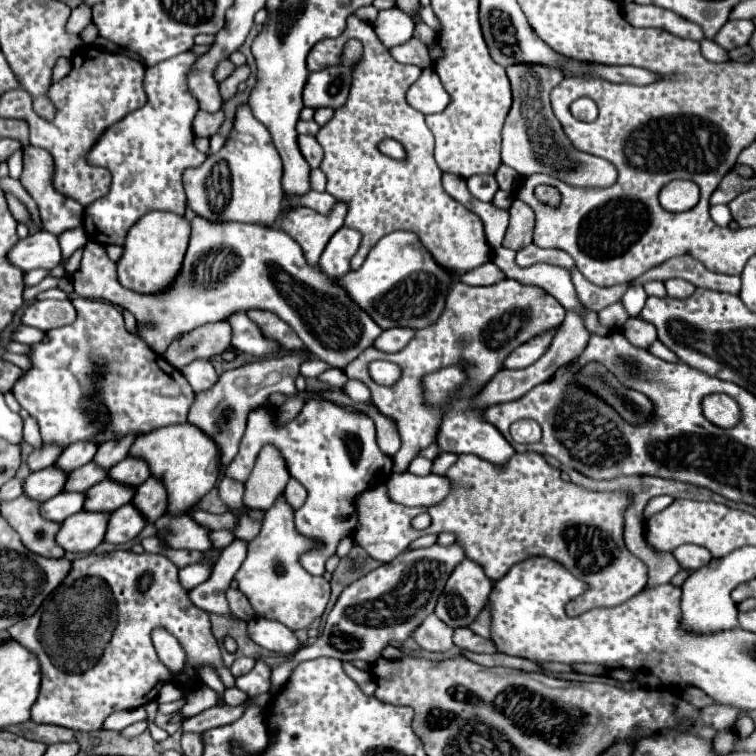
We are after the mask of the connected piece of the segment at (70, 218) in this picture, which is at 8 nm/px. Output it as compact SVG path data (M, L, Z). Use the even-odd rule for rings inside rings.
M28 145L26 151L24 151L24 169L22 169L22 175L20 175L20 183L32 195L32 199L38 203L44 229L54 233L54 235L60 235L62 231L68 231L68 229L74 229L74 227L82 225L84 207L78 205L74 199L64 197L62 193L58 193L52 185L52 175L54 175L52 155L46 149L36 149L36 147Z

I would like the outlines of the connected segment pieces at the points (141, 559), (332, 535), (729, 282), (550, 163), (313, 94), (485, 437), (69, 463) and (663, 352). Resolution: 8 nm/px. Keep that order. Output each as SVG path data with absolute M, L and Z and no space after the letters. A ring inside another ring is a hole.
M112 551L100 555L92 553L82 559L76 559L72 563L70 575L54 593L50 593L44 599L42 607L34 615L12 625L8 633L12 639L30 649L38 657L42 667L40 695L32 707L32 719L36 723L60 725L74 731L98 731L102 729L104 719L114 711L136 709L154 701L164 683L176 683L184 689L196 687L200 683L198 667L204 663L210 663L218 669L220 679L226 687L234 687L234 677L230 669L224 667L218 641L210 631L208 613L198 609L188 599L186 589L182 589L178 581L178 567L162 555L136 555L132 551ZM144 573L150 573L152 577L152 583L146 591L140 589L140 579ZM154 627L166 627L182 643L188 655L184 675L170 675L170 671L160 663L150 639L150 631Z
M306 401L302 411L284 427L276 427L276 411L258 407L248 415L246 433L240 451L226 467L226 475L236 481L246 481L262 445L272 443L286 459L288 471L308 489L306 503L296 511L294 527L300 535L318 541L318 547L300 555L302 567L310 575L322 575L326 559L336 553L342 537L352 535L358 523L354 499L378 483L384 483L392 473L392 461L376 443L374 421L364 413L348 413L330 401Z
M680 255L670 259L668 263L662 263L650 271L646 271L646 275L642 277L642 281L666 281L672 277L680 277L690 281L696 287L706 287L706 289L714 289L714 291L726 291L726 293L738 293L740 291L740 275L726 275L712 273L706 271L706 267L692 259L690 255Z
M520 63L510 65L506 75L512 85L512 109L502 129L502 163L516 169L522 177L546 173L576 187L610 187L616 181L616 167L610 161L582 153L572 147L558 119L552 113L548 95L564 79L560 65Z
M350 39L344 45L344 57L340 65L320 69L308 75L304 87L304 105L312 109L332 107L338 109L346 103L352 85L352 67L362 59L362 43Z
M458 399L458 401L450 403L450 409L442 417L442 427L438 431L436 443L440 445L442 451L450 451L450 453L458 453L458 455L472 453L472 455L476 455L476 457L480 457L492 465L504 465L514 455L512 445L502 437L502 433L494 425L482 421L480 411L468 411L466 409L470 405L470 401L472 399Z
M72 443L60 455L60 459L56 461L56 465L60 469L64 469L66 473L72 473L76 467L90 463L94 459L96 451L98 451L98 443Z
M652 343L652 345L650 345L650 351L652 351L654 355L658 355L660 359L664 359L664 361L678 361L678 357L676 357L664 343Z

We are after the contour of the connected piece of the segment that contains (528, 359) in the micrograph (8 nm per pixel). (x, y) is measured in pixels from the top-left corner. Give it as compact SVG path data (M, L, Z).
M554 327L546 333L540 333L538 337L532 337L528 343L522 343L518 349L514 349L506 357L506 369L524 369L524 367L532 365L534 361L538 361L550 347L556 333L558 333L558 327Z

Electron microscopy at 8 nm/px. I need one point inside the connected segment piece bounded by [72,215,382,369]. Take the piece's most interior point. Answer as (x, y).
(228, 267)

